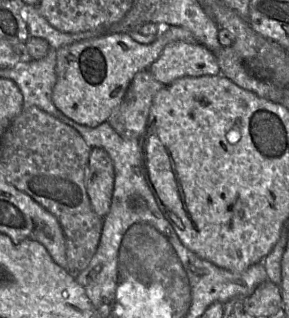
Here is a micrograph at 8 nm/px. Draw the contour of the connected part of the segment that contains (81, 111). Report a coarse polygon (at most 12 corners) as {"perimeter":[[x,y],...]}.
{"perimeter":[[167,26],[150,44],[112,33],[56,50],[52,102],[96,127],[165,46]]}

